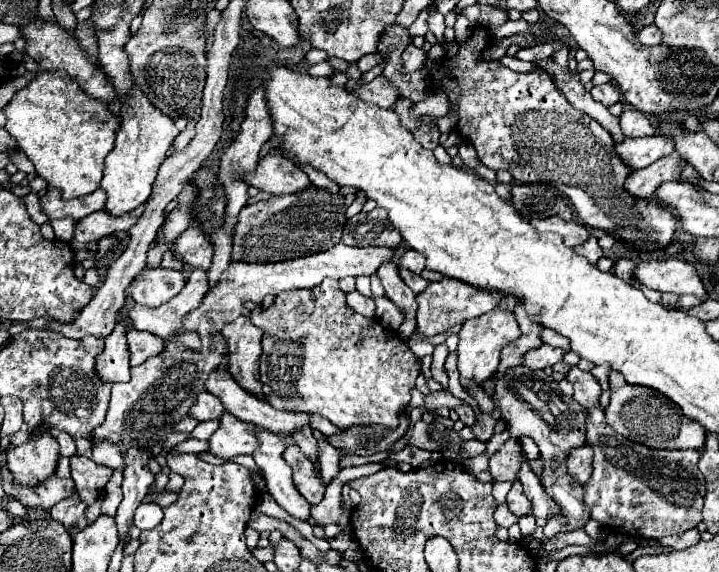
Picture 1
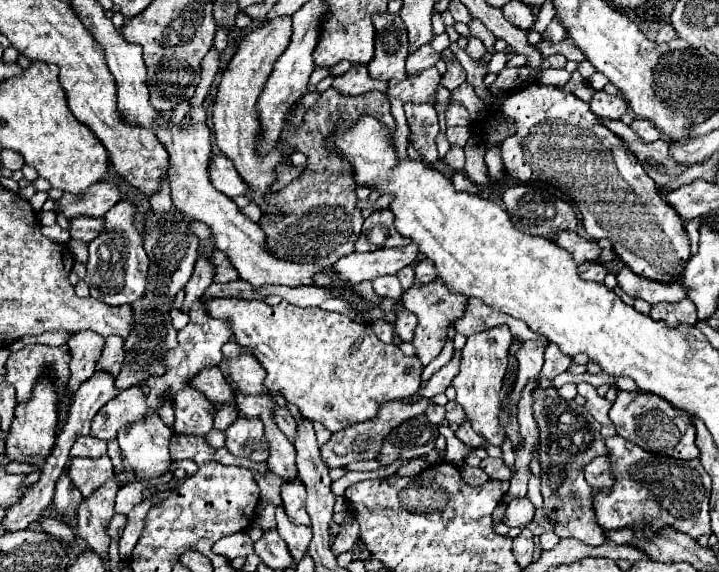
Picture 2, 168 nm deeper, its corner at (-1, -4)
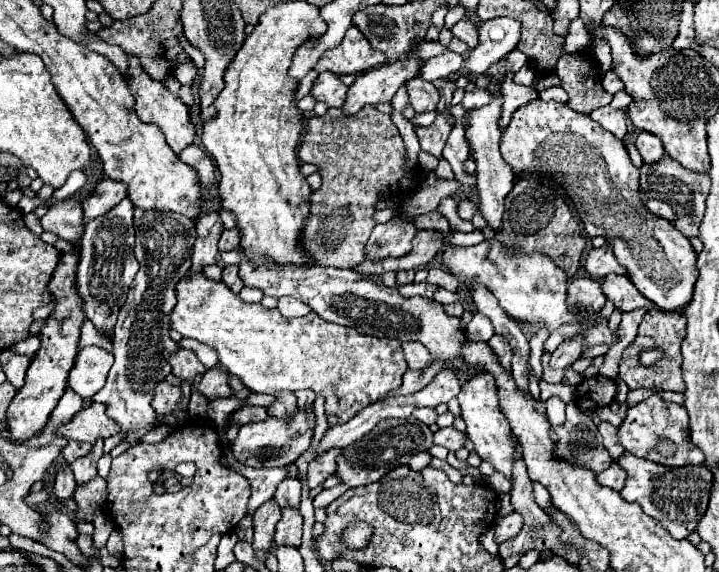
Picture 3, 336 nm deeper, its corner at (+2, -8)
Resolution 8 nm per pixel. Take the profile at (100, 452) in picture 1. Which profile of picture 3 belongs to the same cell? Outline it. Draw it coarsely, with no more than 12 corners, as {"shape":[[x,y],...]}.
{"shape":[[68,441],[62,449],[66,463],[72,463],[92,451],[90,443]]}

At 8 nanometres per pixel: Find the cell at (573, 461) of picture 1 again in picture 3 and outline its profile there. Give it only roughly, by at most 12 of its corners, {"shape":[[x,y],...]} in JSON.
{"shape":[[618,463],[598,473],[600,485],[620,491],[626,473]]}

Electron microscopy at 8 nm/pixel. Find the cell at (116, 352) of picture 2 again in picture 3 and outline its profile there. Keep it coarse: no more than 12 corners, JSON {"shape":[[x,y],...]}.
{"shape":[[84,347],[68,387],[90,399],[104,387],[112,353]]}

